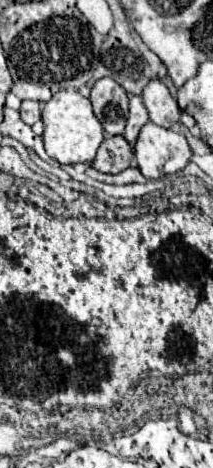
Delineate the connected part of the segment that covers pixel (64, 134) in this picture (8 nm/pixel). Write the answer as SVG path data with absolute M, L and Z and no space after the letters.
M59 90L49 102L45 102L41 110L41 120L45 126L43 128L45 152L59 164L91 162L97 154L99 144L105 138L103 128L93 114L93 106L89 98L81 96L77 90Z

